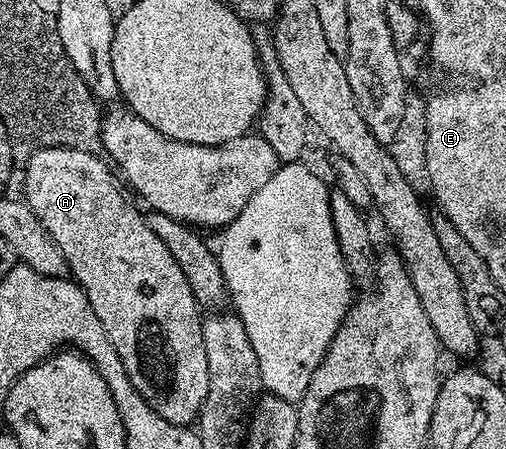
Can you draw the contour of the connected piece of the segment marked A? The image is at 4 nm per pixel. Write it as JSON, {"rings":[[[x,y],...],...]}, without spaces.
{"rings":[[[55,147],[52,151],[44,151],[44,154],[31,158],[28,166],[24,168],[22,171],[22,176],[24,176],[22,195],[30,210],[38,217],[38,221],[42,221],[42,225],[50,233],[50,237],[56,242],[58,249],[62,249],[62,257],[66,257],[71,278],[86,293],[94,313],[98,313],[98,321],[102,321],[102,329],[106,329],[106,337],[110,337],[114,349],[118,349],[118,357],[122,357],[122,365],[126,365],[126,373],[130,377],[134,389],[138,389],[138,393],[142,393],[146,405],[150,405],[150,409],[154,409],[154,413],[158,413],[158,417],[166,417],[166,421],[179,427],[186,427],[199,420],[210,381],[210,375],[206,369],[206,341],[202,341],[202,308],[196,302],[194,293],[190,289],[190,281],[186,281],[186,273],[182,273],[180,259],[175,259],[170,254],[170,249],[166,249],[166,245],[162,245],[162,241],[158,241],[158,233],[154,233],[154,229],[150,229],[148,220],[142,211],[140,215],[139,209],[120,192],[120,187],[116,184],[111,170],[113,171],[113,168],[105,160],[90,157],[90,153],[82,153],[78,149]]]}

